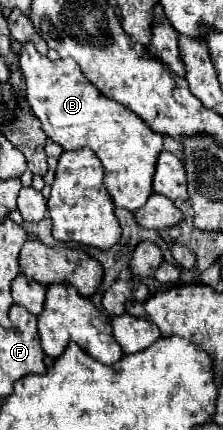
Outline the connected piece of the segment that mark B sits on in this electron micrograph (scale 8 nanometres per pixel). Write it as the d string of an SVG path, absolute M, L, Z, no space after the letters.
M27 42L21 48L19 62L27 82L27 102L39 118L43 132L63 146L63 150L87 146L97 154L105 168L105 186L117 208L135 212L145 204L153 190L173 202L187 200L185 164L163 149L163 136L153 132L123 104L103 96L83 76L75 60L67 58L51 62L47 56L41 56L31 42Z

